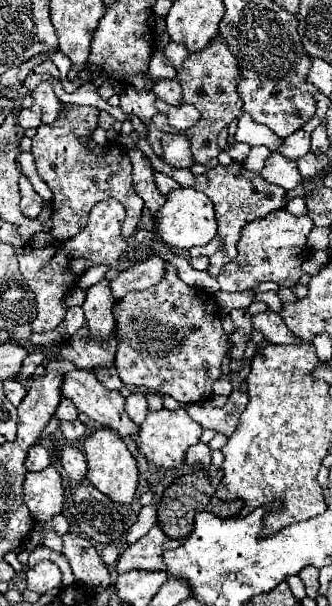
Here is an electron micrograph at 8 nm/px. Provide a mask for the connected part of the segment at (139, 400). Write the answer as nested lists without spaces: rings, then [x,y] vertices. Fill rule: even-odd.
[[[131,393],[127,397],[127,403],[125,403],[125,409],[127,409],[127,415],[131,417],[131,421],[135,425],[141,425],[145,415],[147,415],[147,399],[145,399],[145,393]]]

